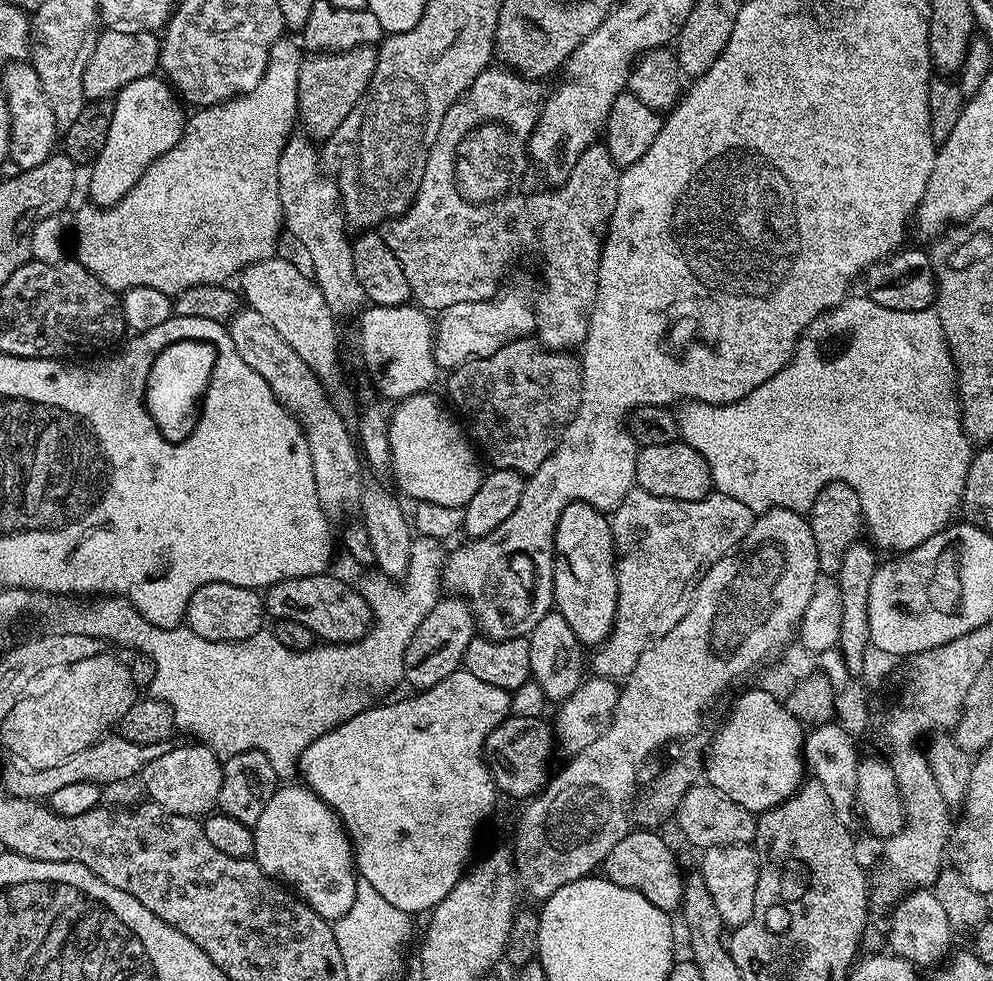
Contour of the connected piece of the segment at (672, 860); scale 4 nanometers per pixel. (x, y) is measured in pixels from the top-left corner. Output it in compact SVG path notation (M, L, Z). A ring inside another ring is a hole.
M630 830L610 854L606 854L602 865L603 875L626 890L638 890L642 898L654 902L658 910L669 914L675 913L684 902L685 873L680 872L680 864L672 853L672 848L660 837L656 830Z

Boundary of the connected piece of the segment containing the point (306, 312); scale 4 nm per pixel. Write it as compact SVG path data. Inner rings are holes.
M273 258L251 264L239 273L239 291L247 307L258 310L285 342L298 353L298 358L314 370L314 374L325 385L331 386L340 380L340 336L336 333L337 317L323 298L315 280L307 271L303 272L296 264L288 260Z

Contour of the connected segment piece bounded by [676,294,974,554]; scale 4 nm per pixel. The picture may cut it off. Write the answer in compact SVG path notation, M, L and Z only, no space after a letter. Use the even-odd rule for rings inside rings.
M867 295L855 296L845 300L841 307L818 317L808 327L796 346L791 362L782 370L778 370L774 378L762 382L762 386L758 386L750 394L746 394L741 400L736 400L732 404L707 404L697 400L681 403L676 412L676 421L680 427L680 440L689 444L694 450L698 450L702 458L706 458L706 466L710 466L712 486L715 491L730 498L738 498L738 502L742 502L742 506L750 506L754 514L768 512L771 508L789 508L807 514L811 512L818 493L828 484L846 482L858 494L867 531L872 531L871 539L881 549L889 548L889 553L899 554L909 552L910 549L926 542L926 538L947 528L955 517L952 515L957 515L966 486L966 474L970 470L970 462L974 455L974 444L964 433L964 423L960 417L960 398L956 391L956 363L952 361L952 352L948 348L946 334L942 330L942 322L935 310L932 308L913 312L890 310L886 306L878 306L873 300L868 299ZM832 332L845 332L848 335L848 345L837 356L824 356L820 344L826 343L831 338ZM892 382L900 382L900 388L908 388L908 454L892 454Z

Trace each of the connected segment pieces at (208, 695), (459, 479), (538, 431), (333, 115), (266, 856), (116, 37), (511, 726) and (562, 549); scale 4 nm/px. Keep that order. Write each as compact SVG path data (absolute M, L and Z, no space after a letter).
M417 535L413 539L406 577L408 585L401 592L396 592L392 585L395 583L392 582L388 582L384 588L386 580L383 575L365 578L364 585L359 585L358 590L370 606L373 622L367 634L352 644L320 642L305 652L299 652L282 646L276 635L268 630L255 632L245 640L210 642L191 632L187 626L155 628L146 622L146 618L129 600L121 596L93 599L96 601L85 608L79 608L76 604L66 605L60 612L59 627L70 634L98 636L105 641L125 640L133 644L133 649L151 655L156 667L150 687L151 699L166 702L170 710L174 710L174 722L181 733L189 732L192 735L189 737L205 744L221 758L242 754L242 750L262 750L262 754L270 758L270 766L274 766L276 777L288 782L297 775L300 756L310 746L310 742L322 738L322 734L334 730L365 708L373 707L372 696L404 680L406 646L410 646L414 630L422 626L422 618L426 618L428 607L436 603L442 592L442 569L446 559L446 548L443 547L445 545L434 537Z
M427 391L407 396L393 407L396 409L391 409L388 417L391 475L396 476L397 486L412 502L461 508L470 502L472 489L480 485L482 467L476 461L477 449L470 443L465 429L452 421L453 413L447 407L444 409L432 395Z
M532 338L515 340L492 356L451 369L451 407L468 419L475 443L497 468L530 474L550 458L582 398L579 359L568 350L553 350Z
M370 44L345 52L312 54L301 59L298 70L298 120L301 125L304 123L303 131L313 141L327 142L334 130L346 122L346 114L358 106L364 91L370 86L375 65L376 48Z
M292 782L287 786L277 787L274 798L270 798L266 810L262 810L262 818L258 818L254 826L254 850L256 851L254 859L268 877L287 885L323 920L334 922L342 918L342 914L346 914L346 910L350 910L350 905L354 903L358 873L354 863L352 841L348 839L339 816L332 811L332 808L326 806L326 802L322 802L322 798L314 794L311 788L297 784Z
M113 28L101 31L96 37L94 54L90 54L86 62L86 74L82 74L82 90L85 97L88 100L106 100L130 86L130 82L153 75L160 68L160 46L161 41L154 32L123 32Z
M509 716L503 720L486 738L484 743L484 762L487 764L497 789L521 802L535 797L544 791L550 779L548 759L554 752L554 732L547 719L535 716L522 718Z
M581 500L566 506L562 518L558 518L554 546L555 611L570 622L570 630L574 630L581 645L599 646L612 633L618 602L616 543L612 541L609 517Z

